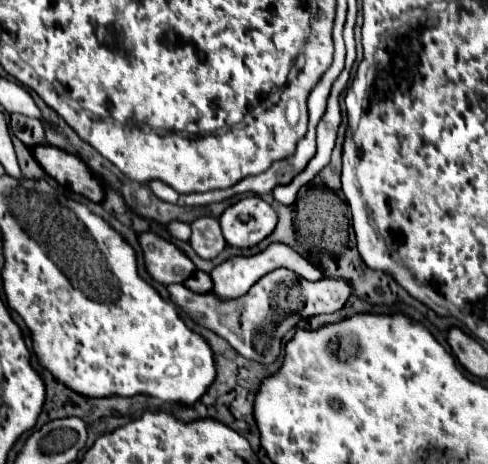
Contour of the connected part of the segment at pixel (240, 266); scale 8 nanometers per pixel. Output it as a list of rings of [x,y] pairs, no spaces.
[[[271,244],[267,246],[267,250],[253,254],[253,256],[235,256],[231,260],[225,260],[223,264],[215,266],[211,272],[211,280],[213,280],[213,294],[223,298],[223,300],[231,300],[231,298],[239,298],[243,294],[249,292],[249,288],[261,280],[267,272],[273,272],[277,268],[287,268],[297,272],[301,278],[305,280],[319,280],[321,278],[321,270],[317,266],[313,266],[311,262],[307,262],[303,256],[299,256],[293,248],[285,246],[285,244]]]

